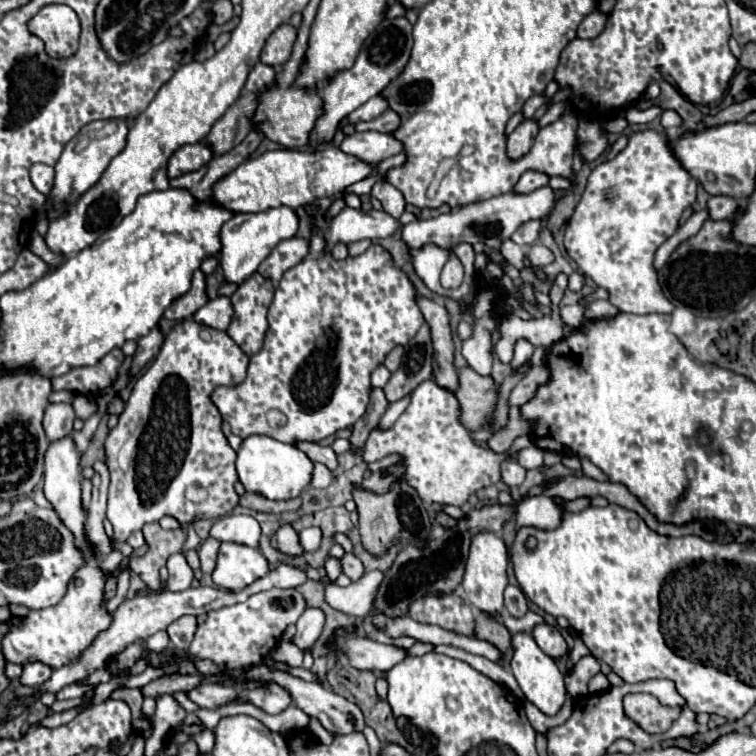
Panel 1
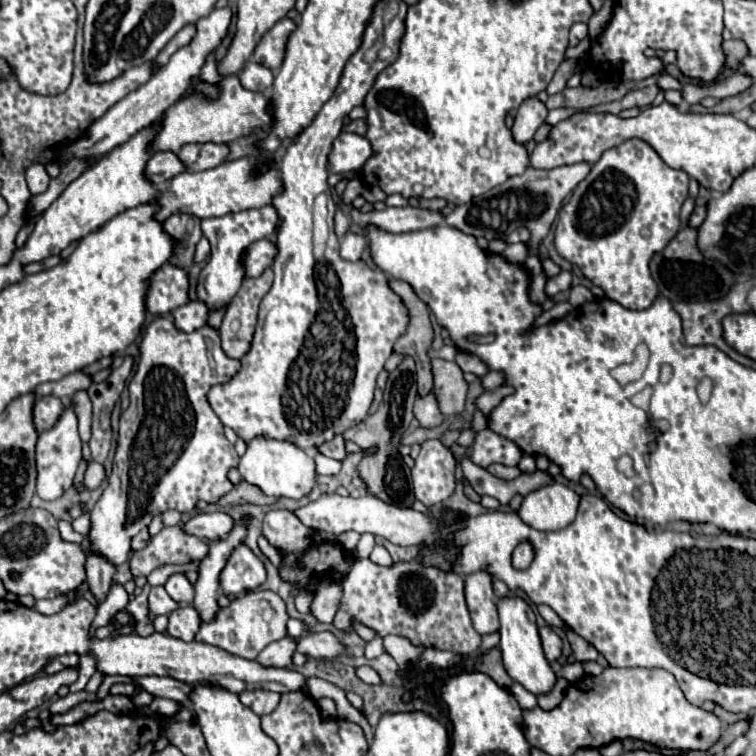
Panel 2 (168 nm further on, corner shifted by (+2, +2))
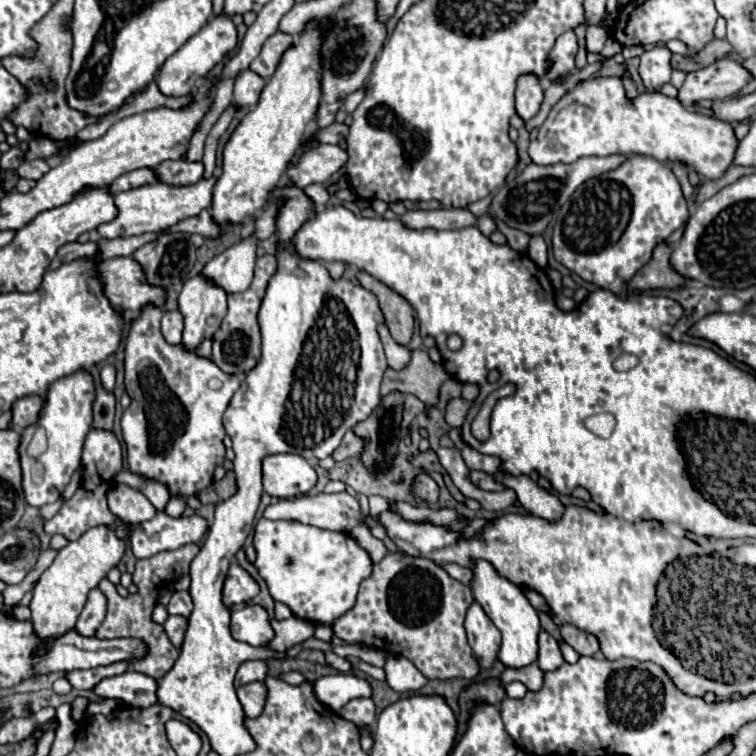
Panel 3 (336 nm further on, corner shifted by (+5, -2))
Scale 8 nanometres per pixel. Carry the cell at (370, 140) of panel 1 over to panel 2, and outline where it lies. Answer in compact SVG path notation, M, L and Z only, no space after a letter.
M342 131L334 141L332 153L328 155L328 169L332 173L358 171L368 157L372 157L372 143L364 135Z

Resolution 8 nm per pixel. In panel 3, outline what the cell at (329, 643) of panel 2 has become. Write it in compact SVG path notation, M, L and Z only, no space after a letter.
M291 617L287 621L277 621L271 619L271 627L273 627L273 641L269 641L269 649L273 651L287 651L289 647L293 647L295 643L301 643L305 639L309 639L315 631L315 627L299 617Z

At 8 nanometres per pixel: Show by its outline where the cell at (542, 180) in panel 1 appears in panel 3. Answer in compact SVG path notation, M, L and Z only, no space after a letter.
M595 77L577 83L571 91L567 91L557 105L549 111L545 123L539 127L539 137L531 141L529 155L537 165L553 165L553 163L573 163L579 157L587 155L645 155L663 163L681 161L693 167L705 179L717 179L725 173L735 157L739 141L735 139L733 127L725 121L717 121L707 115L687 111L677 99L663 95L661 91L645 91L629 101L625 95L625 87L621 77Z

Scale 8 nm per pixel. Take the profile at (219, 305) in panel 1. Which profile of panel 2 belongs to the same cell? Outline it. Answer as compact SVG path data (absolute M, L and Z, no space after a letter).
M190 301L190 303L174 309L174 313L172 313L176 327L184 333L204 327L208 321L208 315L210 315L210 309L208 309L208 305L204 305L204 301Z

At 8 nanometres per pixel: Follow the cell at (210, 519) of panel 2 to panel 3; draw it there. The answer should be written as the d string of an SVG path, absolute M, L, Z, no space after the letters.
M159 511L151 521L143 521L133 529L129 545L137 559L145 559L161 551L173 551L181 545L197 543L207 529L207 521L199 515L175 519L165 511Z

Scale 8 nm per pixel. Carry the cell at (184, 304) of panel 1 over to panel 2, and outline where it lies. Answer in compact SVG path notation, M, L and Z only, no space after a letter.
M164 265L158 269L152 277L148 295L146 295L146 307L154 315L170 315L172 309L186 305L188 299L188 273L174 265Z

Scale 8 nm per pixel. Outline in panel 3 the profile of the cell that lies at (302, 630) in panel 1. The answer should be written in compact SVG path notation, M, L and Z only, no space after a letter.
M245 661L235 675L235 687L253 681L263 681L265 677L267 677L267 667L263 661Z

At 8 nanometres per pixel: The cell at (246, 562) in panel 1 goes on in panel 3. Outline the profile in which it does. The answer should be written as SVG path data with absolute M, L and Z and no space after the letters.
M233 561L223 587L223 603L227 607L247 603L257 593L259 593L259 585L255 583L255 579L245 569L241 569L237 561Z

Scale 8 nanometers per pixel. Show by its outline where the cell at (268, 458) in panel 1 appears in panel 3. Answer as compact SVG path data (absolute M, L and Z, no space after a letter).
M279 453L263 459L263 489L273 497L289 499L305 495L315 483L317 473L301 455Z

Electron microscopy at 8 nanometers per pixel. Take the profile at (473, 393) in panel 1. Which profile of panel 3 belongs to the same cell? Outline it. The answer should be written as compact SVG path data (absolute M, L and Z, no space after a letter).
M411 349L411 361L401 369L393 371L387 369L383 379L383 393L387 391L401 391L419 397L427 407L437 403L437 391L443 381L451 375L443 369L441 363L433 363L427 351Z

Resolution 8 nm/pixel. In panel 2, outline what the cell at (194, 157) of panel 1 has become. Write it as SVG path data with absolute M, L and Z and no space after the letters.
M154 153L146 165L146 177L158 187L164 187L166 181L184 171L186 169L180 165L180 157L176 157L176 153Z

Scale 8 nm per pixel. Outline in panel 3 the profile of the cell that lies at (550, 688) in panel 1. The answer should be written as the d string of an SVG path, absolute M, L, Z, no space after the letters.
M477 559L473 565L471 591L475 595L475 601L483 607L483 611L491 617L491 621L503 635L499 661L505 667L515 667L515 669L537 661L537 633L541 629L541 623L539 623L537 611L533 609L533 605L529 605L529 599L525 597L521 587L501 577L489 561Z

